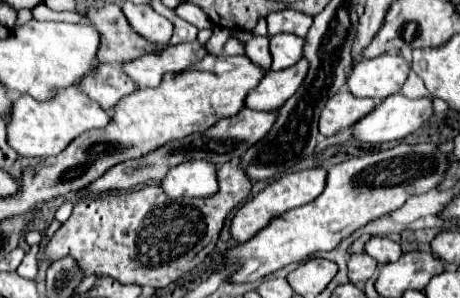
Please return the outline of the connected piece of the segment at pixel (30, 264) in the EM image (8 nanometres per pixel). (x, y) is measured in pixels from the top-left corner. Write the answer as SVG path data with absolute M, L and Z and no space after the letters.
M32 245L29 253L25 255L23 263L17 267L17 273L25 279L35 279L37 271L39 271L39 265L37 265L37 254L40 245Z

